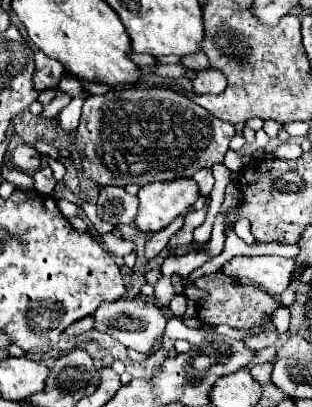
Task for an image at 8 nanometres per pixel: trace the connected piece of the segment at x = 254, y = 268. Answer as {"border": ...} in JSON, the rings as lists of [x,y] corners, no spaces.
{"border":[[[235,255],[221,267],[221,273],[227,277],[259,283],[275,295],[281,295],[287,289],[293,271],[293,259],[279,255]]]}

